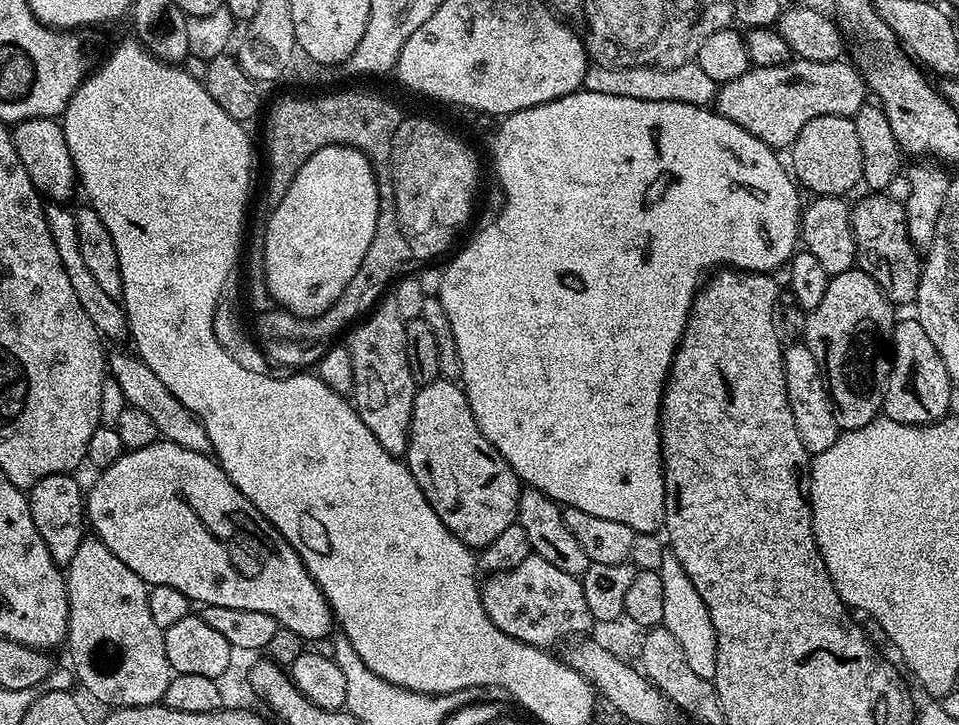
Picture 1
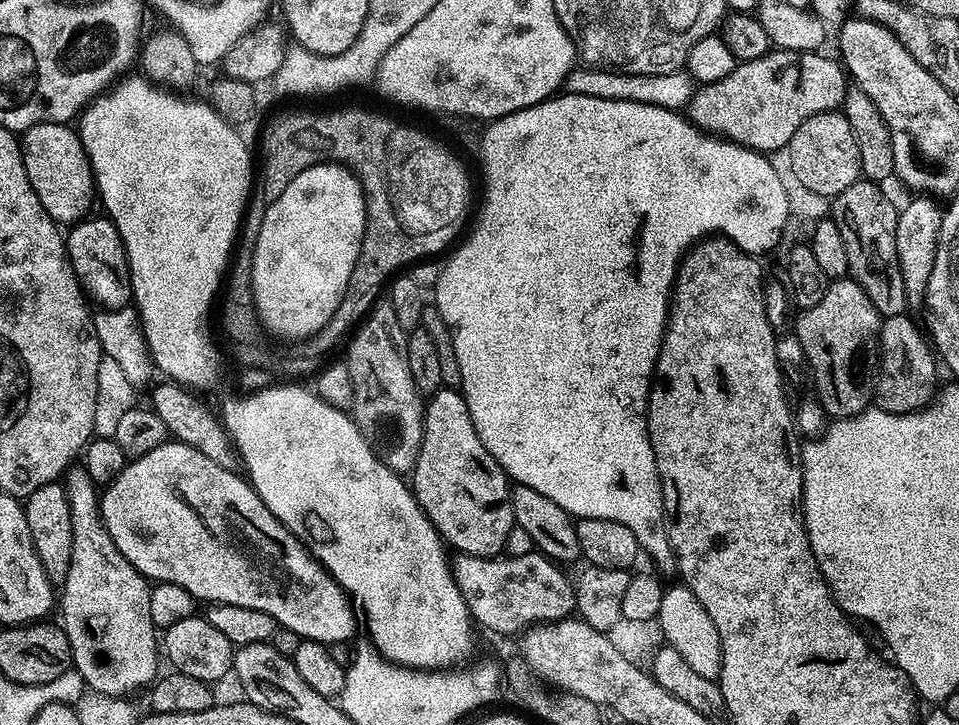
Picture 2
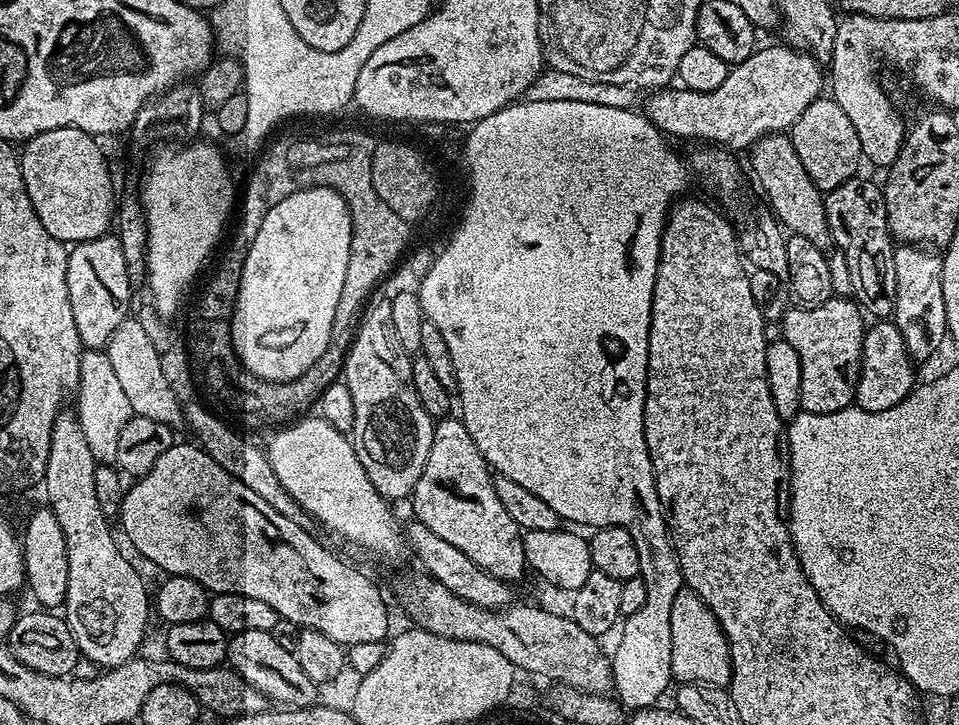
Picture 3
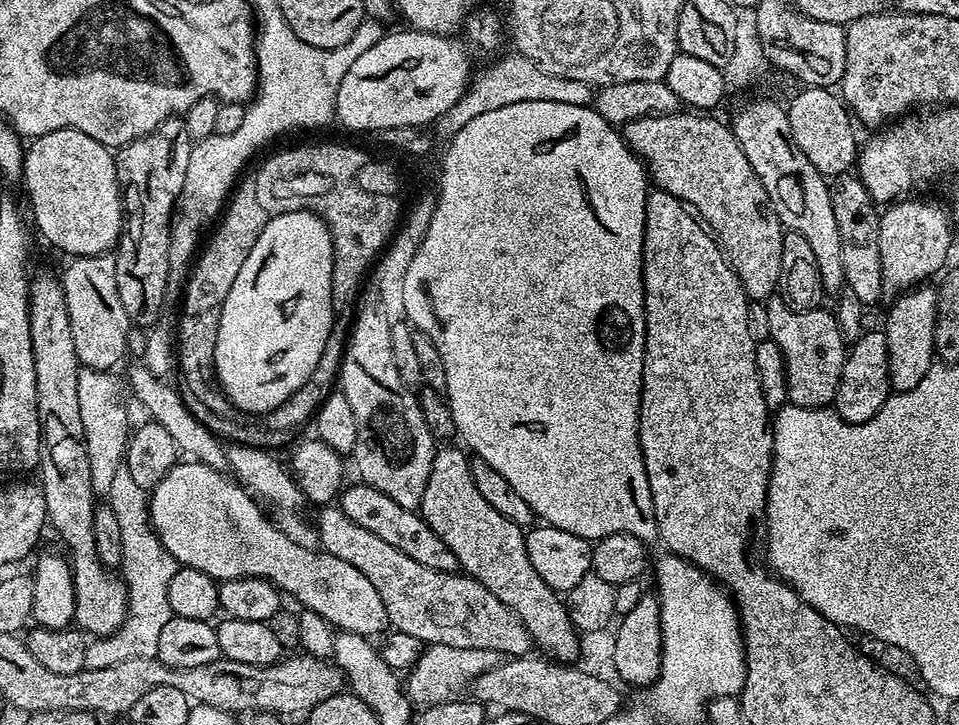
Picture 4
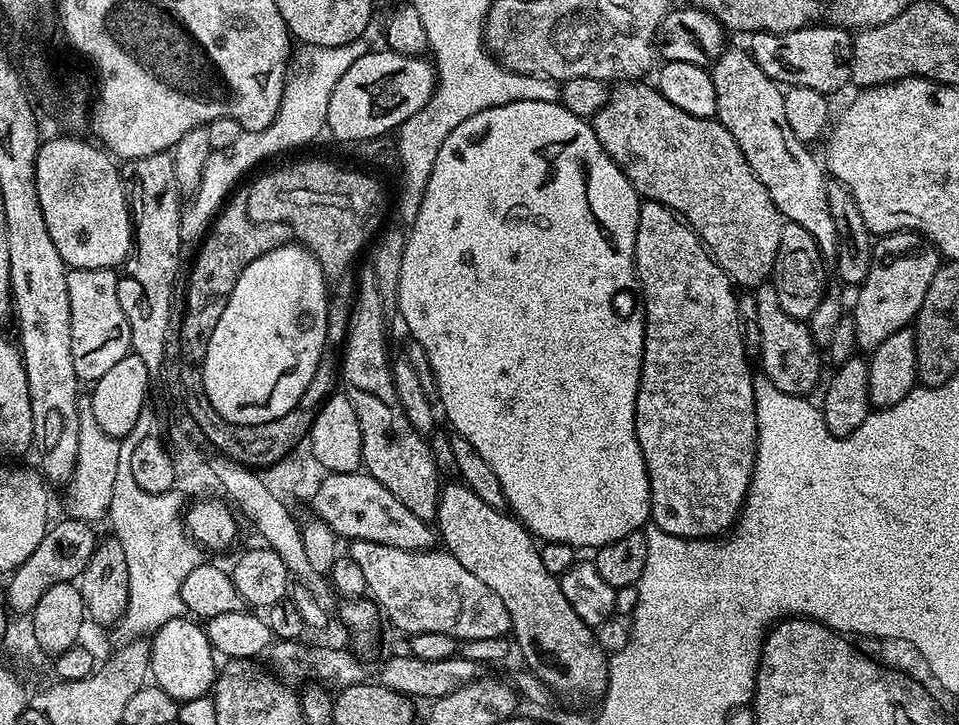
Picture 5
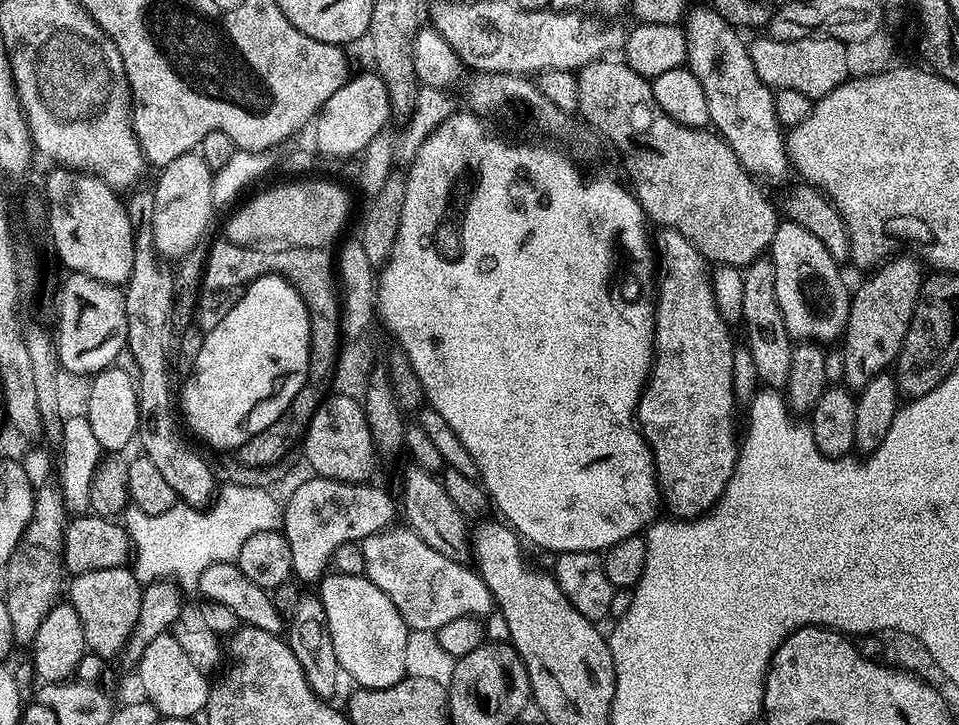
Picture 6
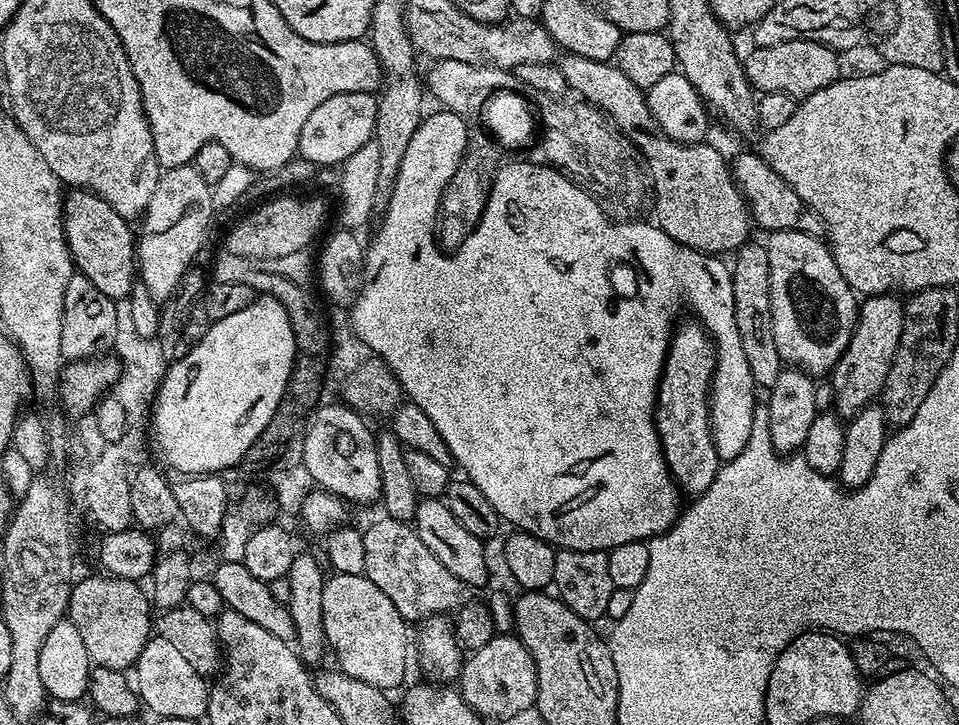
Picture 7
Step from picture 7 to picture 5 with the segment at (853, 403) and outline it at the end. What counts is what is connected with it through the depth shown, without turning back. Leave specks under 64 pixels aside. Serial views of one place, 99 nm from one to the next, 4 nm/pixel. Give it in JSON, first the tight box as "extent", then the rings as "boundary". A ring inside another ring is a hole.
{"extent":[850,232,941,349],"boundary":[[[892,232],[875,241],[870,270],[855,289],[856,305],[850,308],[856,327],[857,349],[877,348],[894,334],[894,330],[907,328],[915,321],[922,298],[926,298],[926,290],[930,290],[930,282],[934,282],[934,274],[941,263],[938,249],[916,232]]]}

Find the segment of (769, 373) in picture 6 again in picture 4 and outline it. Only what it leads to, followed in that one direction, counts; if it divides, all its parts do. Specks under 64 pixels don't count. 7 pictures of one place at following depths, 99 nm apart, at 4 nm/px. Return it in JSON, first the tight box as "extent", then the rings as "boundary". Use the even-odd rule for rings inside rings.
{"extent":[764,294,846,408],"boundary":[[[778,294],[768,297],[764,308],[764,320],[768,323],[767,339],[775,342],[785,362],[785,382],[788,387],[787,403],[803,408],[827,408],[836,399],[838,382],[842,378],[842,366],[846,355],[846,341],[835,315],[823,312],[823,307],[794,310]]]}

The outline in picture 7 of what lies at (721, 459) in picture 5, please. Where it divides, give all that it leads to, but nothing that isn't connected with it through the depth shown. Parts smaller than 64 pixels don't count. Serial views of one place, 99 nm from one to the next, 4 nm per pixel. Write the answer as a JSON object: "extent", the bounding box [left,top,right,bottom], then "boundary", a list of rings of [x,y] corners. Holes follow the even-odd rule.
{"extent":[654,322,722,498],"boundary":[[[693,322],[681,328],[679,325],[673,331],[668,356],[664,359],[660,387],[656,393],[654,419],[672,479],[676,481],[681,493],[688,495],[689,492],[692,498],[706,491],[710,482],[714,482],[722,463],[715,450],[709,416],[709,389],[715,366],[716,349],[703,324]]]}

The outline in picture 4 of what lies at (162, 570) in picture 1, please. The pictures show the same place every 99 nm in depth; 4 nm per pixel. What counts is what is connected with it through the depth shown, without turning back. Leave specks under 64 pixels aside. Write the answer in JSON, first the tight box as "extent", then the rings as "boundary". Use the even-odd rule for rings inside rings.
{"extent":[148,463,389,638],"boundary":[[[176,463],[166,474],[166,478],[162,478],[162,482],[158,482],[158,486],[151,489],[148,505],[151,529],[160,537],[161,544],[180,566],[202,570],[211,580],[217,582],[247,576],[268,580],[276,585],[281,593],[288,595],[289,592],[301,604],[301,609],[322,614],[322,618],[326,618],[337,630],[353,631],[354,634],[376,638],[380,631],[379,636],[389,627],[382,597],[379,596],[378,590],[374,590],[370,578],[362,574],[362,570],[350,566],[350,562],[342,562],[342,558],[334,558],[334,554],[329,552],[311,552],[310,549],[303,548],[298,541],[284,536],[283,530],[278,525],[271,524],[267,514],[255,504],[257,501],[253,493],[231,475],[212,469],[206,464],[186,463],[188,464]]]}

